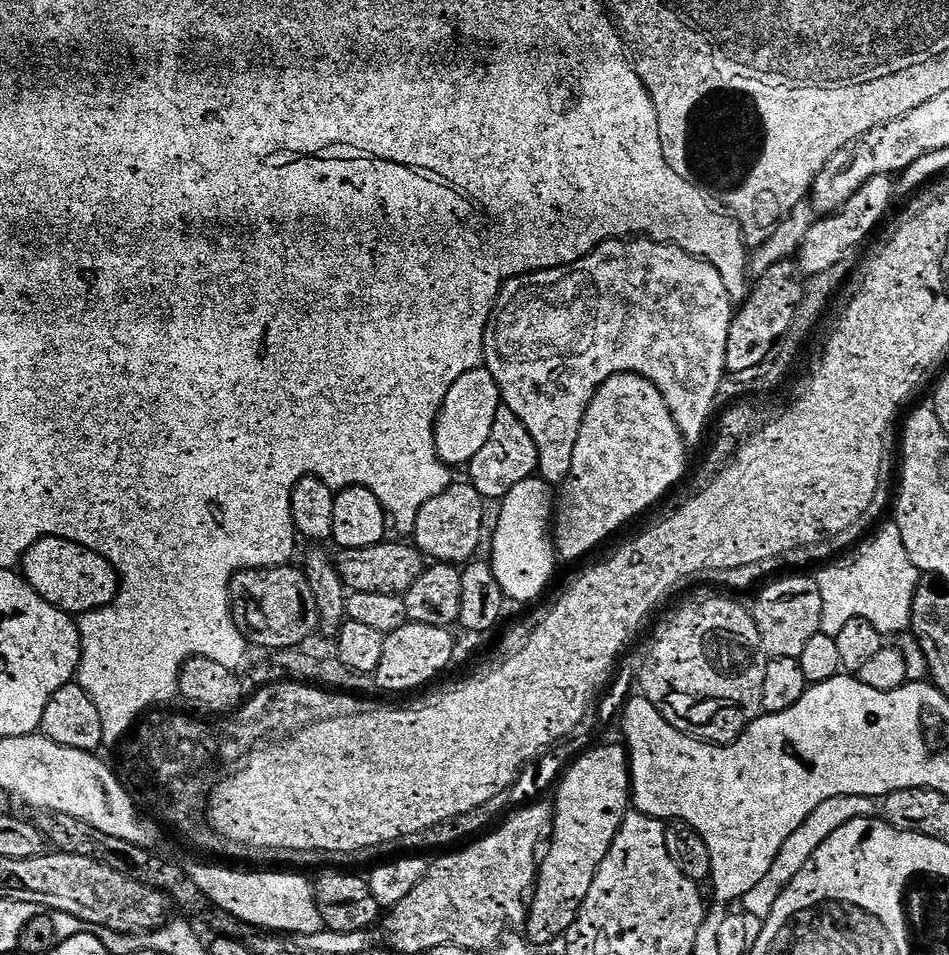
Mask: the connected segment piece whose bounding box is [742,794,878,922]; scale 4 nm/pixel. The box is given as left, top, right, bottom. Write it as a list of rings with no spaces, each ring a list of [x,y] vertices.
[[[842,794],[838,798],[826,798],[826,802],[822,802],[822,806],[814,809],[814,814],[810,814],[806,822],[802,822],[802,826],[798,826],[798,830],[794,830],[794,834],[786,838],[786,843],[782,846],[782,850],[778,850],[778,858],[774,858],[770,871],[750,889],[750,894],[744,896],[742,907],[745,909],[743,908],[743,911],[753,921],[762,922],[770,914],[770,910],[774,910],[774,902],[782,898],[782,890],[786,890],[786,886],[790,886],[790,882],[798,878],[802,866],[806,866],[806,862],[814,858],[814,850],[818,850],[818,846],[822,846],[822,842],[826,842],[826,838],[830,838],[834,830],[846,826],[846,822],[854,818],[873,818],[877,812],[878,800],[874,796]]]

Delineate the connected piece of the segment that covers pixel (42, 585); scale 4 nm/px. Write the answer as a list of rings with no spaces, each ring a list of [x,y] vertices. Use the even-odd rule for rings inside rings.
[[[42,536],[30,546],[22,561],[22,575],[38,595],[46,598],[46,602],[69,614],[97,612],[112,604],[120,592],[120,576],[102,554],[94,554],[94,550],[78,542],[57,536]]]

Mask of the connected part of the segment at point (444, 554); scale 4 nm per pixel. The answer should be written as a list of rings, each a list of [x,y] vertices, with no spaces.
[[[469,481],[452,483],[442,494],[430,498],[419,510],[412,535],[415,547],[423,552],[425,557],[437,563],[457,566],[469,563],[479,553],[477,550],[482,540],[484,507],[484,497],[478,494],[477,488]]]

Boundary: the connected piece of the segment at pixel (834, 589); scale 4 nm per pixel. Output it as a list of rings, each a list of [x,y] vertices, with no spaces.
[[[895,522],[883,524],[881,523],[855,549],[856,556],[845,555],[843,558],[833,559],[821,567],[825,568],[820,573],[815,573],[814,579],[818,582],[818,590],[822,590],[820,630],[827,636],[836,637],[838,630],[842,630],[842,626],[846,626],[846,622],[850,622],[850,618],[866,618],[866,622],[870,622],[870,626],[874,626],[874,630],[878,630],[885,638],[909,631],[912,622],[914,594],[921,582],[922,573],[919,568],[914,566],[914,562],[910,562],[910,554],[906,554],[906,546],[902,543],[902,530],[898,530]]]

